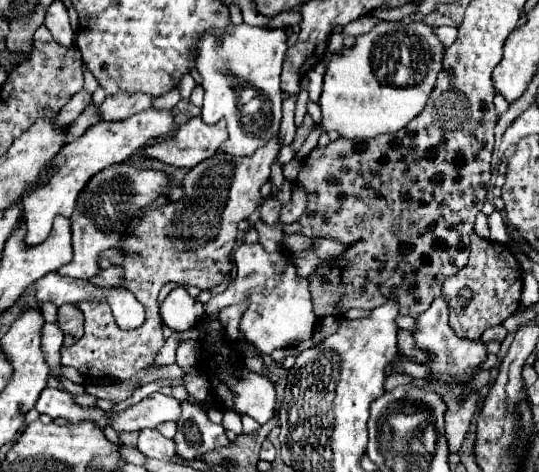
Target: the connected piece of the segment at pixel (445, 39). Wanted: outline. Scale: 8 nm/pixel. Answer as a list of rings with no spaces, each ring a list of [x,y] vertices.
[[[436,27],[434,33],[444,45],[450,45],[450,41],[456,39],[456,27]]]

